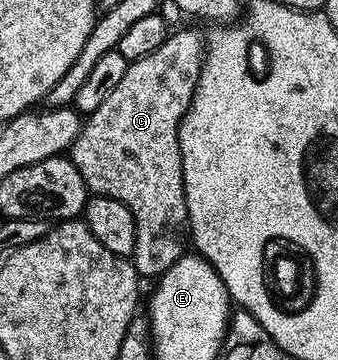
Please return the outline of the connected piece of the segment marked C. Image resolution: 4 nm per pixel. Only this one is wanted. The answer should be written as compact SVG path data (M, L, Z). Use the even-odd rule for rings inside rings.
M183 28L168 32L165 43L161 43L157 51L128 64L121 83L113 87L112 93L105 98L105 103L101 103L97 111L86 114L77 139L69 150L69 159L77 167L77 171L81 171L81 179L85 179L92 194L112 197L129 207L137 231L135 251L129 260L135 266L135 272L143 279L158 279L189 249L185 183L179 150L179 124L193 99L193 91L201 75L205 37L195 29Z

